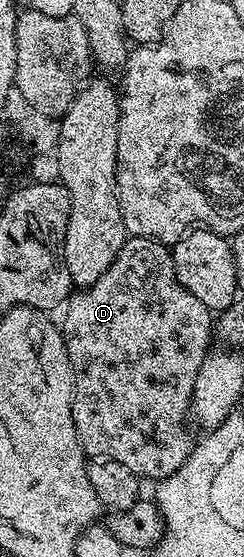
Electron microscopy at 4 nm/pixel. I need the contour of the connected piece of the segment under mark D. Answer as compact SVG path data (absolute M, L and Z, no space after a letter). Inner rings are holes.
M130 237L125 243L124 247L120 247L120 255L116 255L116 259L112 259L112 267L108 267L108 271L104 271L104 275L100 275L100 279L96 279L96 283L92 283L87 289L78 289L65 302L64 310L66 314L63 315L62 321L60 317L60 328L62 330L62 338L66 344L66 350L68 351L68 359L70 360L70 366L74 372L74 398L72 399L72 423L76 423L76 435L80 439L82 444L82 451L86 454L87 458L93 459L96 457L107 457L108 459L116 459L116 463L124 463L124 467L128 467L128 471L132 471L140 479L146 479L151 477L154 483L163 481L164 478L173 475L178 468L180 468L184 462L188 459L188 455L194 449L196 444L195 438L190 438L190 433L186 430L186 417L191 416L192 402L194 399L194 384L196 383L196 371L200 371L200 363L204 363L208 348L210 346L210 333L212 337L212 310L208 307L204 307L204 303L200 303L200 299L196 299L196 295L192 295L192 291L188 291L180 283L180 279L176 279L176 267L174 266L174 254L167 246L161 245L159 241L153 241L152 239L144 239L143 237Z

